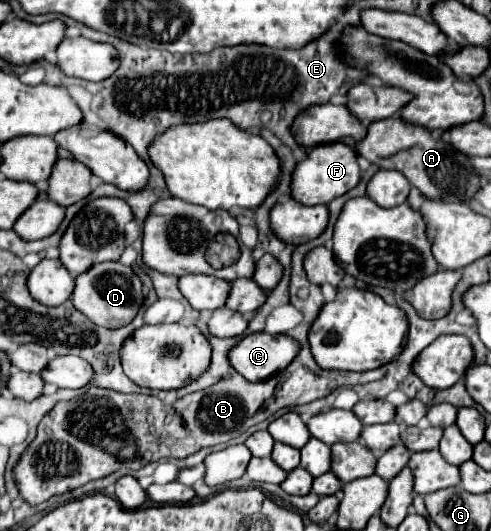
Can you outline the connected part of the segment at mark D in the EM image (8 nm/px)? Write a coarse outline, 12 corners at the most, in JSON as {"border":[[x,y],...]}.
{"border":[[99,263],[71,301],[95,325],[135,319],[143,283],[129,265]]}

